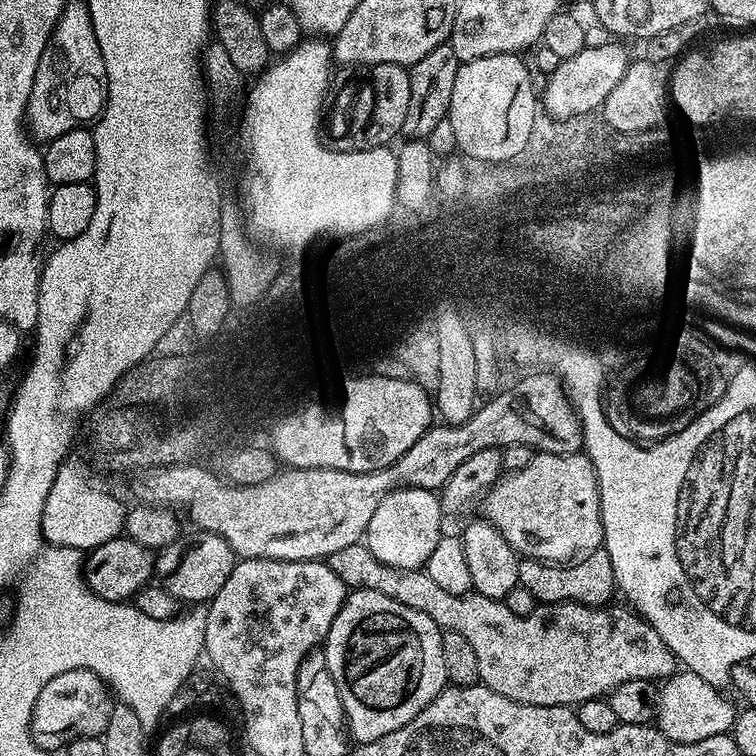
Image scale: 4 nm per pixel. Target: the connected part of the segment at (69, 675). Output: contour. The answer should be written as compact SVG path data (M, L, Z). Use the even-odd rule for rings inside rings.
M66 670L42 686L38 702L32 711L32 737L39 748L63 749L71 740L79 736L103 737L106 722L110 722L113 693L107 684L90 670Z

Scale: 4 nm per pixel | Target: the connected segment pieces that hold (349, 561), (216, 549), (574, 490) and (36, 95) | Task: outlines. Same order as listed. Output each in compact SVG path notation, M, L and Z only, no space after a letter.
M361 542L345 546L342 550L327 557L327 564L349 589L365 588L378 590L410 610L426 614L444 632L462 634L466 642L478 654L478 674L480 683L490 690L530 706L575 706L607 697L618 686L635 680L663 681L677 671L678 661L670 646L662 642L658 630L645 622L643 616L631 607L612 608L613 606L593 606L591 604L540 604L529 616L519 616L506 610L503 600L479 596L469 592L467 596L449 594L442 586L434 583L427 571L418 568L395 568L386 566L370 554L367 543Z
M192 530L192 533L177 536L174 542L170 542L165 548L159 549L154 556L154 580L159 587L177 600L188 606L200 606L214 598L218 590L222 590L222 585L226 583L226 578L234 570L238 557L235 550L225 542L221 536L215 536L213 532L203 530Z
M536 454L525 469L501 475L483 498L483 519L525 560L567 565L603 545L597 474L586 454Z
M45 54L38 62L38 74L28 99L26 127L37 141L47 142L74 130L88 126L104 111L108 86L104 78L104 63L99 54L92 56L52 56Z

